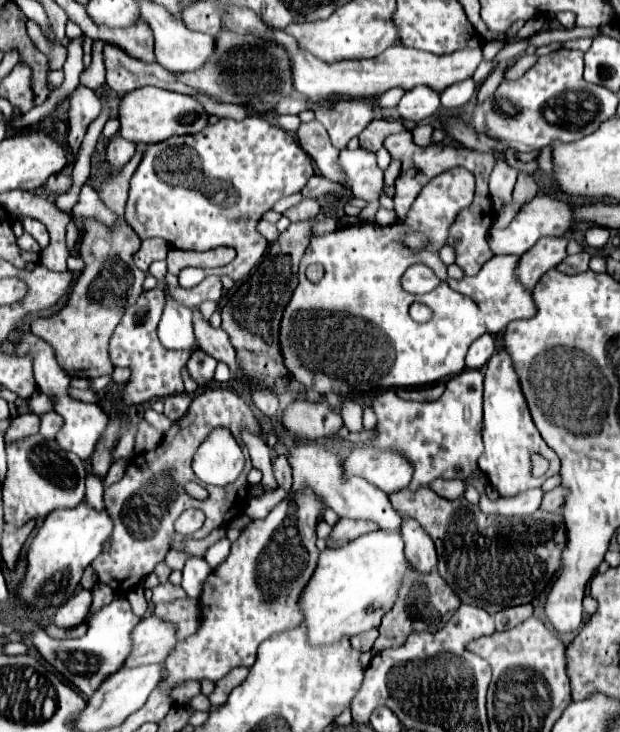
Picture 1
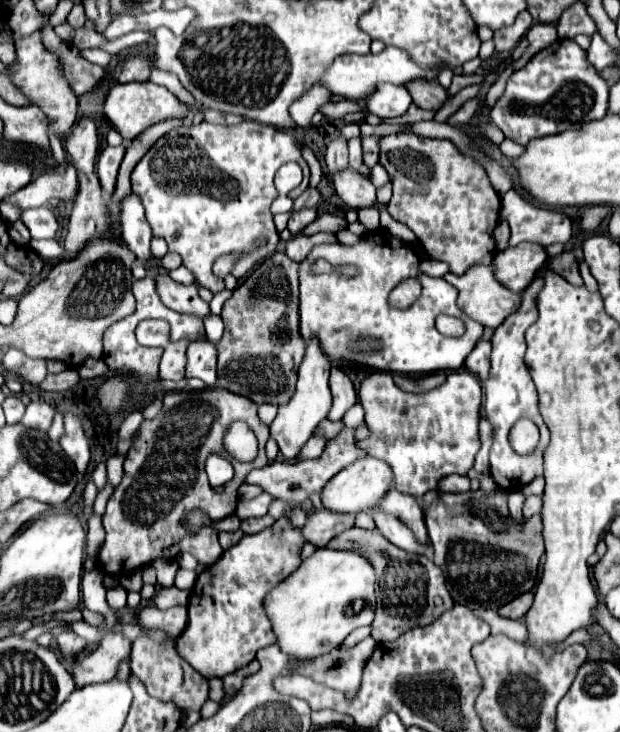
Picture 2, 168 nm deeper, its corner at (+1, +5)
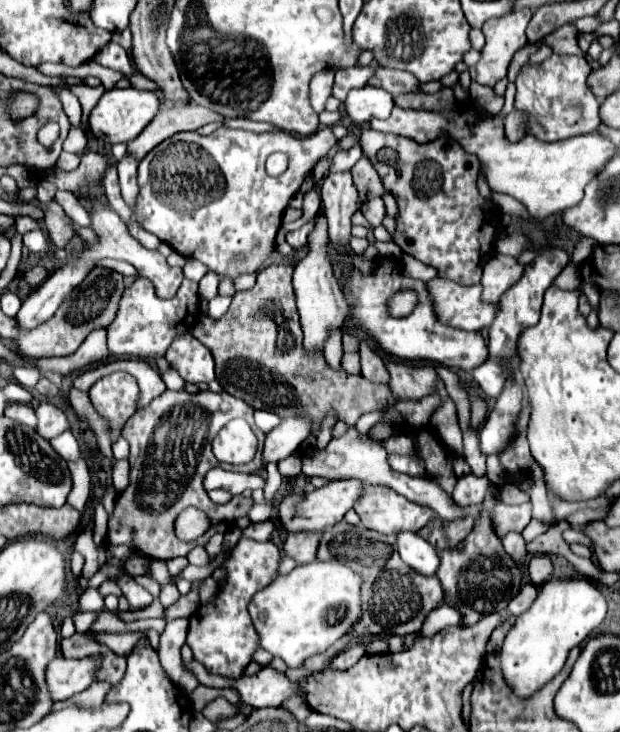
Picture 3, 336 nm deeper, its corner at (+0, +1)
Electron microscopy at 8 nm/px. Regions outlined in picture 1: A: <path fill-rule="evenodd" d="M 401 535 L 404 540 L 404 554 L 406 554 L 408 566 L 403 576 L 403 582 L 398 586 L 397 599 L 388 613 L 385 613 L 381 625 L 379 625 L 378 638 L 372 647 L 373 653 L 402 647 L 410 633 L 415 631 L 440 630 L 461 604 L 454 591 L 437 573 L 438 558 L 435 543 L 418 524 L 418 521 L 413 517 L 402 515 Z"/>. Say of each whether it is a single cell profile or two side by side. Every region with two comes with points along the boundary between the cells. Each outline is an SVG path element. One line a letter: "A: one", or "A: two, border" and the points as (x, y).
A: two, border (408, 564), (410, 563), (420, 572), (429, 572), (435, 569)

